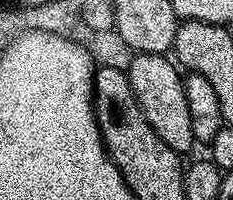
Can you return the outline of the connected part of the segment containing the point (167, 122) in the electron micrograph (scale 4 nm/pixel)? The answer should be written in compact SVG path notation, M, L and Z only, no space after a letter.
M135 54L133 58L128 66L130 88L144 117L148 117L148 125L156 129L156 137L160 137L168 149L185 153L190 146L195 146L196 140L192 133L192 116L188 113L183 72L166 55Z

